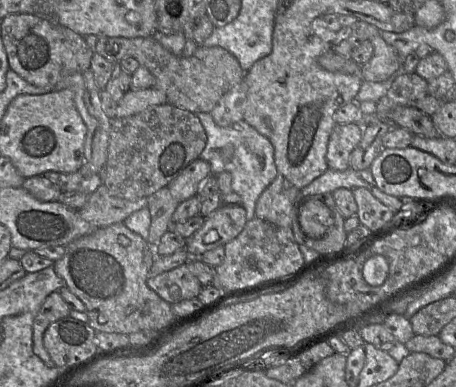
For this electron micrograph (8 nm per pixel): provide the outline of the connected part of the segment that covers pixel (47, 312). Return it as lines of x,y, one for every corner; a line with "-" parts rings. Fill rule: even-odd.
55,291
46,297
34,319
33,351
47,367
53,367
55,364
43,345
43,335
51,323
69,316
70,310
68,303

